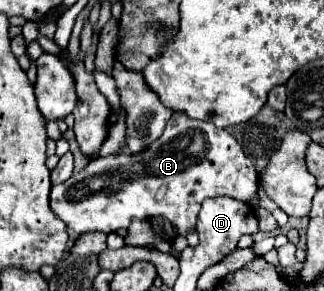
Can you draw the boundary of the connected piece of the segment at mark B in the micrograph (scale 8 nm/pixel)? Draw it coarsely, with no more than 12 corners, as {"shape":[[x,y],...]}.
{"shape":[[173,114],[133,156],[53,186],[77,234],[163,216],[185,236],[203,200],[247,202],[257,170],[229,132]]}

